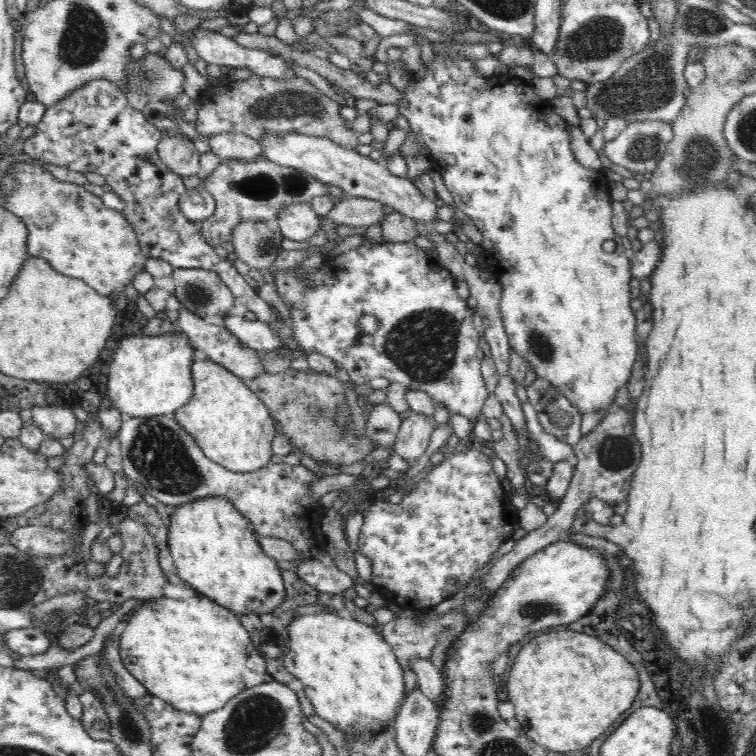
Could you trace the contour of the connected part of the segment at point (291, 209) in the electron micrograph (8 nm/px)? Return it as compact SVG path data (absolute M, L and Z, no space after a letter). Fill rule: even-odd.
M310 203L290 204L277 218L284 237L296 242L306 242L320 230L321 219Z

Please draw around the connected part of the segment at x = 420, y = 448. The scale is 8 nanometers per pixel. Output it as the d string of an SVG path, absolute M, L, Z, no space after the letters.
M408 412L403 417L402 426L394 441L392 452L402 456L409 464L426 452L430 444L430 436L436 428L436 421L433 416L425 416L416 412Z

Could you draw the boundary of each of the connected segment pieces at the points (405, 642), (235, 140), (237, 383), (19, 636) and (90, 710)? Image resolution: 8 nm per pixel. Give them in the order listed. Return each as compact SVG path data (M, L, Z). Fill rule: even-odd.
M459 611L437 616L436 619L426 618L421 620L421 618L418 618L418 620L412 620L409 618L396 618L382 626L381 636L390 644L398 658L398 663L402 664L404 670L404 681L406 681L404 696L408 696L414 688L419 688L418 678L416 672L412 669L411 661L413 659L431 659L438 634L448 630L448 628L456 628L456 624L460 624L460 628L464 628L466 623L466 613Z
M241 133L212 135L208 144L211 152L216 154L221 161L251 162L260 156L265 157L261 142Z
M210 359L192 364L194 394L174 418L200 445L204 454L232 472L254 472L270 462L272 442L279 431L269 409L243 379Z
M18 628L5 633L8 649L20 656L47 654L53 647L48 636L36 628Z
M85 690L83 694L79 695L79 700L83 704L81 723L84 730L94 740L111 740L111 735L108 733L109 716L100 703L100 699L92 691Z

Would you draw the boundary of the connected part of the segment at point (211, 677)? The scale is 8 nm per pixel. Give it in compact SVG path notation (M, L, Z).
M194 595L186 600L161 597L140 603L132 608L132 616L126 617L126 623L119 637L124 667L148 688L148 693L170 702L178 710L203 717L218 708L224 708L224 704L228 704L228 700L242 690L265 683L265 658L255 648L249 632L228 608L223 608L206 596Z

